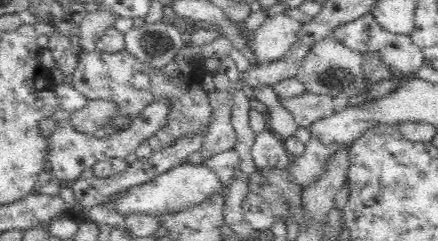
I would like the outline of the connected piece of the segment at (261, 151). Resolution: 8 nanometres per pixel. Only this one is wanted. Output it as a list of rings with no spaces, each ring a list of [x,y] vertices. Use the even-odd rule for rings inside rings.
[[[265,129],[255,135],[251,153],[258,170],[283,170],[291,161],[289,152],[285,149],[283,138],[270,129]]]

